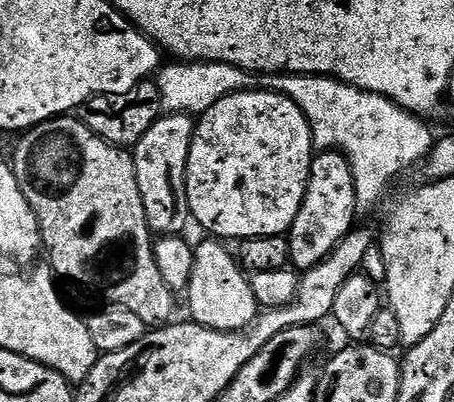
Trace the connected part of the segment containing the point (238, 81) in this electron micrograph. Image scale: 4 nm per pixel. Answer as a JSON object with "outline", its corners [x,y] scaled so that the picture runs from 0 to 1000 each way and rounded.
{"outline":[[[394,147],[355,159],[339,184],[348,226],[357,236],[357,274],[361,281],[410,281],[416,291],[438,294],[443,281],[463,276],[471,256],[511,231],[548,231],[562,221],[593,221],[597,231],[626,231],[674,286],[687,311],[687,348],[694,368],[705,376],[747,376],[767,393],[780,425],[784,458],[784,495],[795,512],[819,510],[846,490],[855,458],[879,435],[888,420],[941,391],[952,373],[956,338],[943,323],[941,299],[927,296],[919,284],[903,281],[883,269],[870,251],[837,231],[806,229],[804,221],[762,209],[729,192],[700,192],[694,187],[663,187],[656,182],[553,182],[548,172],[529,172],[522,162],[493,162],[487,152],[427,152],[410,154]]]}

